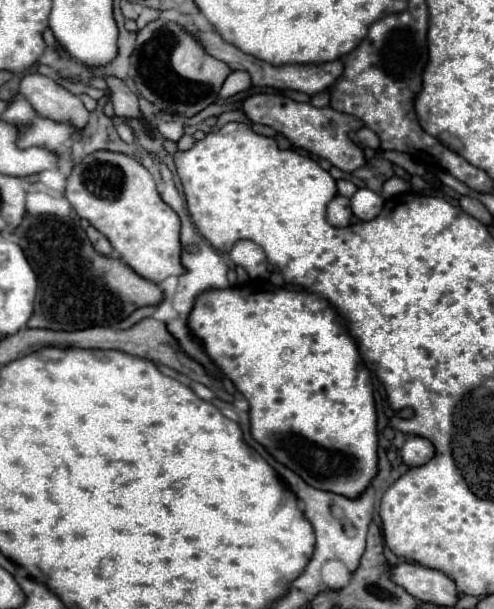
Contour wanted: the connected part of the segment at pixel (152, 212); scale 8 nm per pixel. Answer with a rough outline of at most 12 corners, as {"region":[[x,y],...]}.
{"region":[[136,159],[76,161],[66,199],[140,277],[184,273],[180,219]]}

